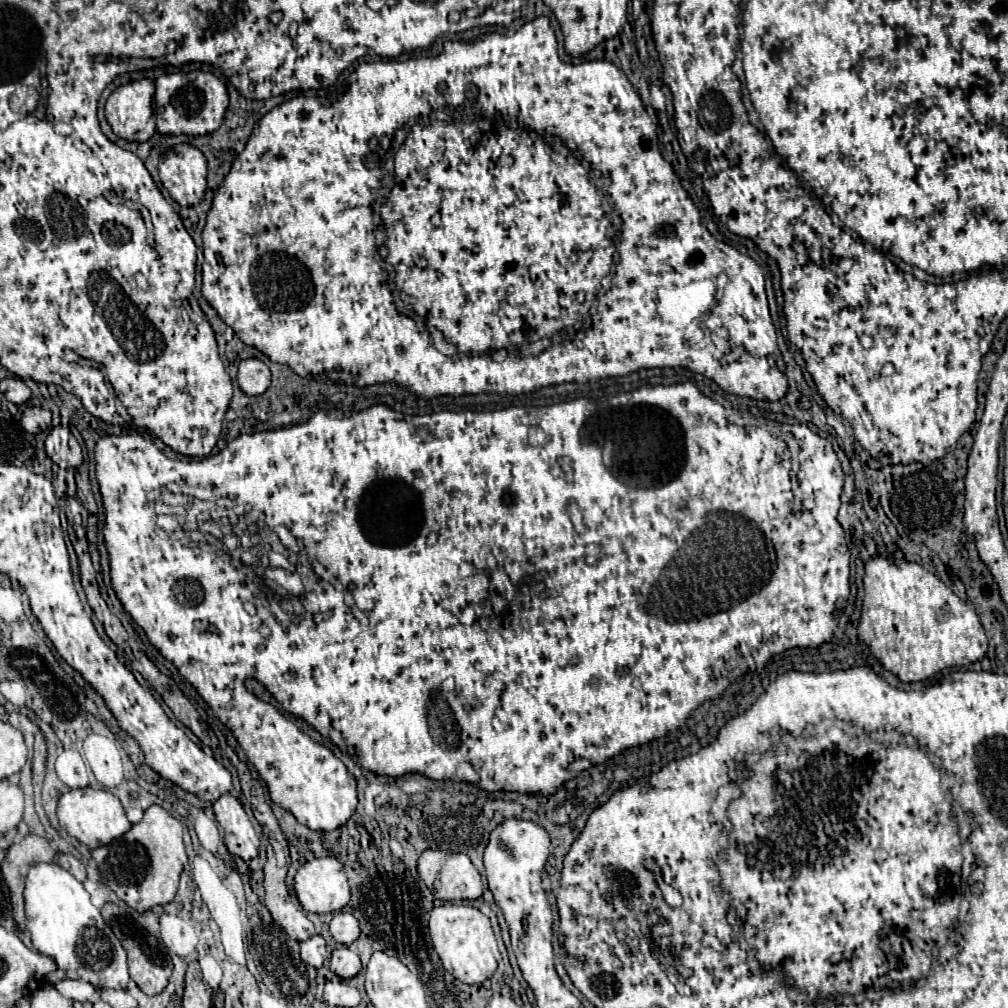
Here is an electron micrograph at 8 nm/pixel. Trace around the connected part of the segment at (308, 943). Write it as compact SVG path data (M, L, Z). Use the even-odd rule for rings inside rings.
M318 934L300 942L300 956L310 966L320 968L324 962L324 954L326 954L326 940Z

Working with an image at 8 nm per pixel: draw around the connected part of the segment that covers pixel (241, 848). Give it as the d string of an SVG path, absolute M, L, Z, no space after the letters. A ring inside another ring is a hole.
M224 794L212 804L216 820L224 830L224 844L230 854L240 856L242 860L252 860L258 856L260 840L248 820L238 798Z

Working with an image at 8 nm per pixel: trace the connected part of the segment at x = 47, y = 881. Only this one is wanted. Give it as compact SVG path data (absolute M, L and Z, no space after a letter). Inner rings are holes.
M34 864L26 876L26 930L30 932L32 946L56 960L58 968L70 974L68 978L84 978L96 988L124 990L130 982L126 952L112 928L106 926L100 910L90 902L82 882L68 870L50 864Z

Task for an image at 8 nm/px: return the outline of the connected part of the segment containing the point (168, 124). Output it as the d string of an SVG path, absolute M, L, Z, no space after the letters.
M172 72L156 78L156 122L158 132L162 134L208 134L214 132L228 108L228 90L226 84L212 72Z

